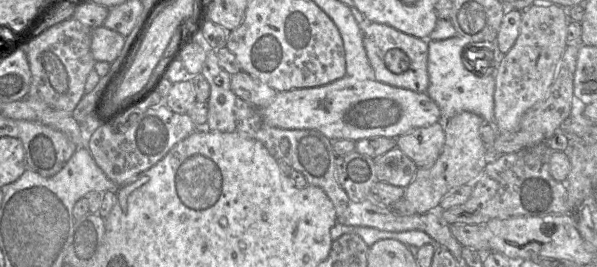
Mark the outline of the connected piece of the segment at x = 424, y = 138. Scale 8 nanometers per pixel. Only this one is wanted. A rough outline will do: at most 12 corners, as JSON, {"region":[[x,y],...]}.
{"region":[[444,121],[396,138],[418,168],[432,166],[445,143]]}

